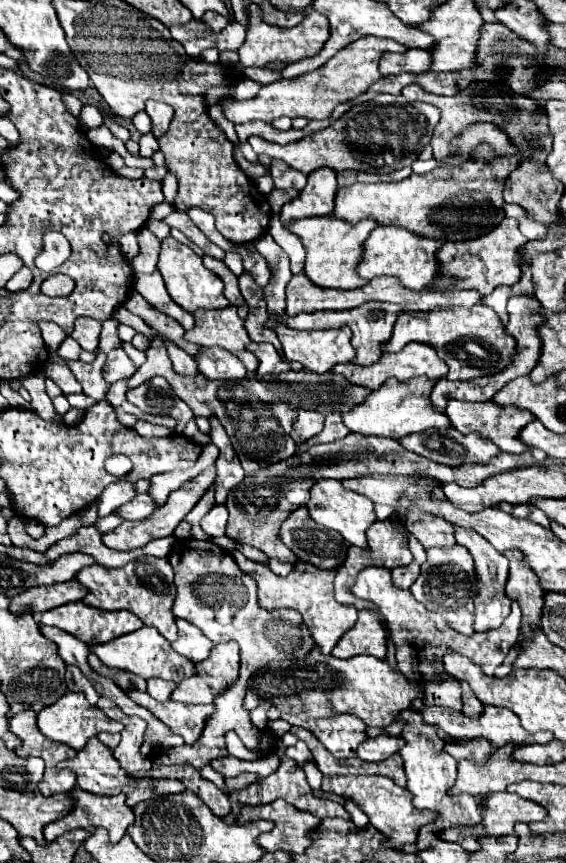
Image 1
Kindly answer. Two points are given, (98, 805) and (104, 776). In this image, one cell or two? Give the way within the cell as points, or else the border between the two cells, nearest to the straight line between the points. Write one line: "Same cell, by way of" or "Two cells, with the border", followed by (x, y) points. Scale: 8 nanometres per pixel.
Two cells, with the border (77, 788), (97, 796), (114, 796), (125, 793), (127, 804), (133, 807)

